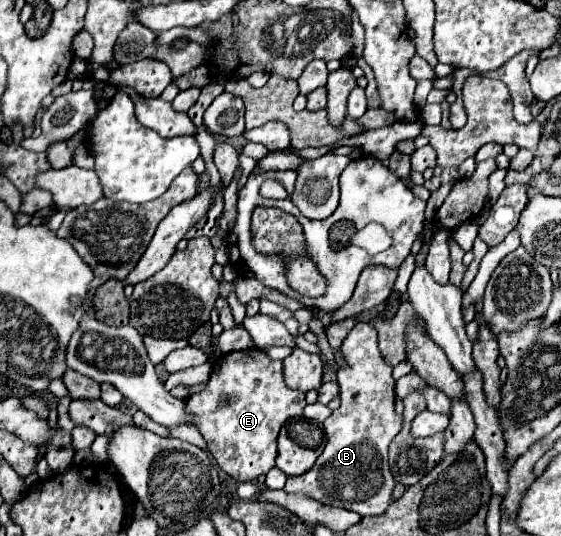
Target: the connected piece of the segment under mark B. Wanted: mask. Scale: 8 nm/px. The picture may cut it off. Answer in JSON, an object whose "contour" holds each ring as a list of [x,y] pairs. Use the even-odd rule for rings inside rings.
{"contour":[[[356,323],[340,349],[348,367],[338,371],[342,405],[324,421],[326,447],[310,471],[286,479],[284,491],[304,493],[324,505],[356,511],[362,517],[376,517],[388,509],[396,485],[388,469],[388,445],[400,431],[402,417],[394,413],[392,367],[384,363],[376,329],[368,323]]]}

